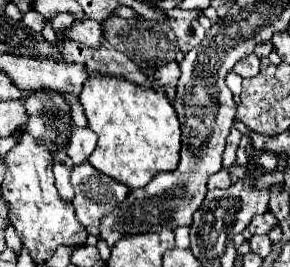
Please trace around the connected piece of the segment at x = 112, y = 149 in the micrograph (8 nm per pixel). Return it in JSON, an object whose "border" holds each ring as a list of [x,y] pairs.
{"border":[[[93,76],[83,84],[79,102],[85,108],[89,128],[99,136],[97,148],[87,158],[93,168],[125,184],[127,188],[147,186],[155,174],[173,171],[180,160],[181,128],[175,108],[167,96],[147,90],[125,78]]]}

